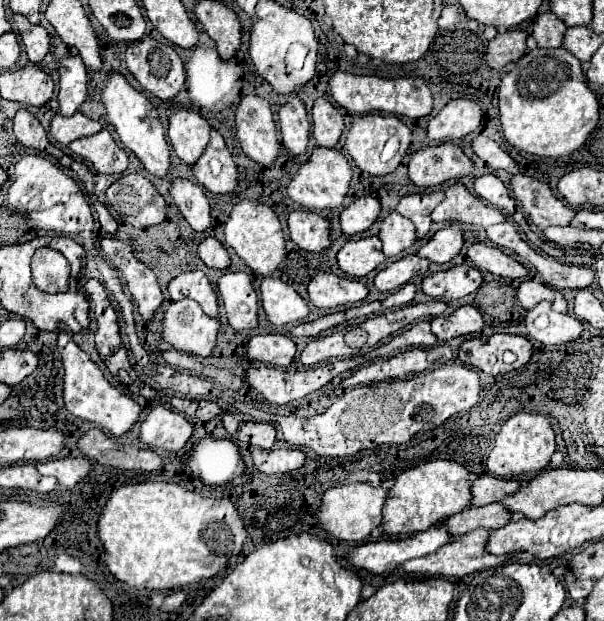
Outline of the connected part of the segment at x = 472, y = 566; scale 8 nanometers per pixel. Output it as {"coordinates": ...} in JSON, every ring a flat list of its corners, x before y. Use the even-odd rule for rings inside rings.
{"coordinates":[[477,529,471,533,465,533,463,537,457,537,455,541,443,545,439,551,427,555,427,557,419,557,419,559,411,559,405,565,401,565,401,569,405,573,425,573,425,575,445,575,445,577,463,577,469,573,477,573,489,567,497,567,501,563,511,561,513,555,507,557,495,557,491,553,487,553,487,537,489,537,489,529]]}

